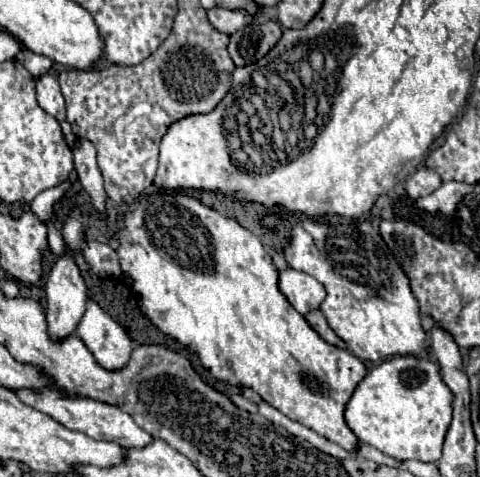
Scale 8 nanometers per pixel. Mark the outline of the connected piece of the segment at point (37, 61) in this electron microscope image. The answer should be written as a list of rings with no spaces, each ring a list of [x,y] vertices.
[[[21,49],[19,55],[17,55],[17,61],[33,75],[33,77],[41,77],[45,75],[49,69],[51,69],[51,59],[45,57],[45,55],[37,55],[29,49]]]

